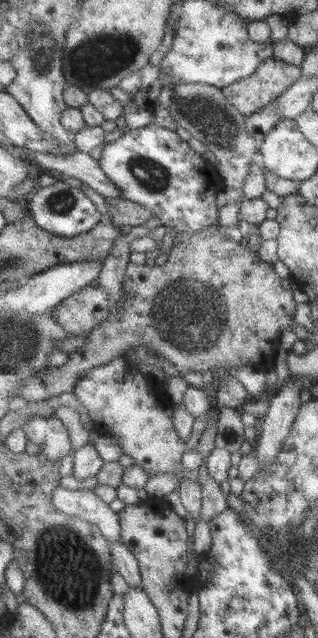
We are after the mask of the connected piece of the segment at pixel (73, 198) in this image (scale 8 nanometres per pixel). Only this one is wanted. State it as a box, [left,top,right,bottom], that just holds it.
[27,180,101,237]

